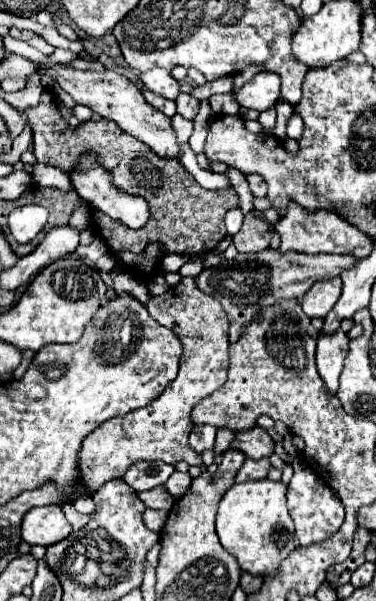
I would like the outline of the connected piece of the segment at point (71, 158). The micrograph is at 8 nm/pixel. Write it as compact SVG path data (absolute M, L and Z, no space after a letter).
M43 92L37 106L25 110L29 124L33 126L33 152L35 156L49 166L61 168L69 174L79 158L85 152L93 152L99 158L99 164L112 174L114 185L133 196L141 196L149 204L149 220L143 228L135 232L135 242L115 242L115 228L103 232L107 246L113 256L121 252L143 254L147 244L157 242L163 246L165 254L205 254L211 252L225 236L225 214L233 208L239 208L239 198L233 188L227 190L206 190L197 184L197 180L183 168L179 160L159 158L145 146L141 140L125 134L111 120L89 120L79 128L71 128L59 114L55 98L51 92Z

